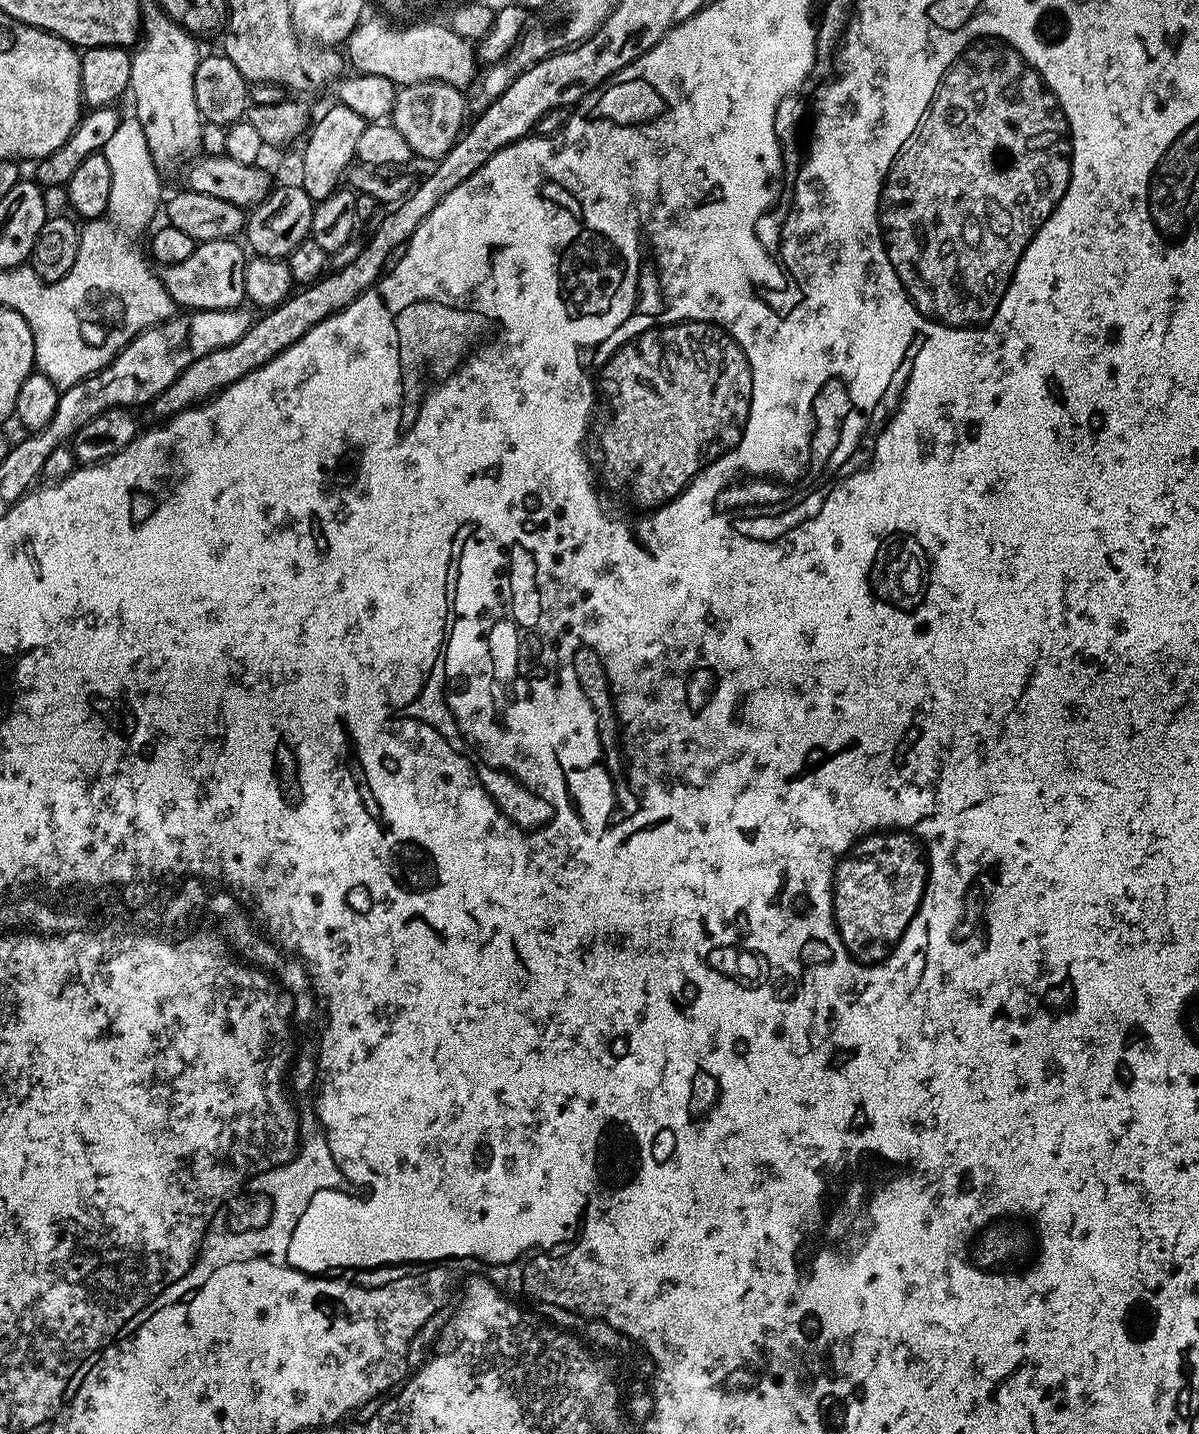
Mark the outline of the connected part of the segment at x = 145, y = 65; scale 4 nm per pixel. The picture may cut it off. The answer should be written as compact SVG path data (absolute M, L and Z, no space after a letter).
M159 3L143 5L140 34L131 49L130 97L132 96L133 102L136 103L134 119L142 126L142 134L146 134L146 146L150 146L152 161L161 170L167 170L180 159L183 161L191 157L200 147L200 135L204 124L200 118L198 102L194 102L194 70L198 70L202 49L196 45L196 40L197 37L193 33L187 32L182 25L168 17L160 9Z

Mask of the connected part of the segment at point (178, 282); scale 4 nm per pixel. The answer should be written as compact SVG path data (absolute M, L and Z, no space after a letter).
M227 238L197 243L194 254L182 262L165 264L158 275L170 294L173 305L180 310L201 312L215 308L238 308L245 303L244 266L246 248L239 239Z

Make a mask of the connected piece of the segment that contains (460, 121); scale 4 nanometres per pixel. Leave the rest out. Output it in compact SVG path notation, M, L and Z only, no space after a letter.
M441 80L406 84L396 93L390 123L402 138L406 138L412 153L424 160L438 162L460 139L466 124L464 110L466 112L467 108L465 93L452 84L443 84Z

